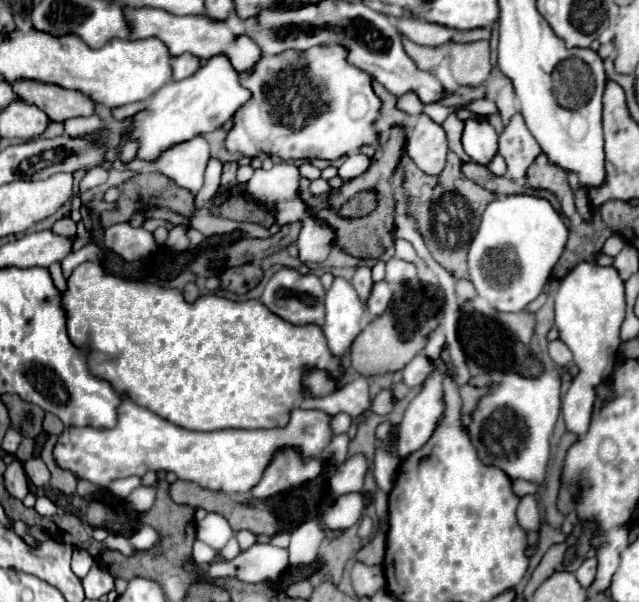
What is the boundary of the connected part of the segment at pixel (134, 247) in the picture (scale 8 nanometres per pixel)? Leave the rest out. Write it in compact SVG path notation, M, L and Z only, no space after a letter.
M130 224L110 226L104 232L104 246L122 256L126 262L142 260L160 248L152 232L144 228L132 228Z

